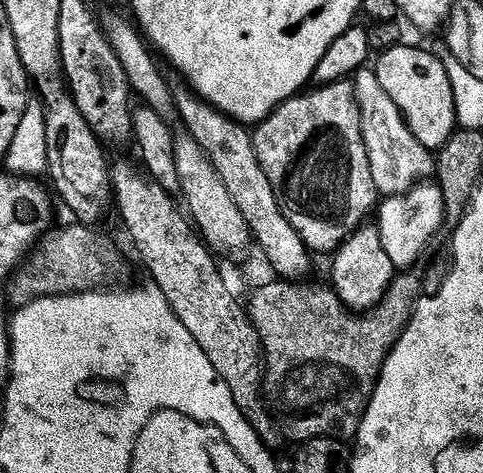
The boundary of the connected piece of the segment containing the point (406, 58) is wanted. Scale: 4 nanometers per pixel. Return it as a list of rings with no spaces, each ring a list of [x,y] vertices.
[[[390,47],[379,57],[378,64],[373,64],[372,70],[384,93],[392,97],[392,105],[400,109],[416,141],[432,153],[437,152],[456,130],[456,105],[452,101],[452,85],[442,59],[422,47]]]

